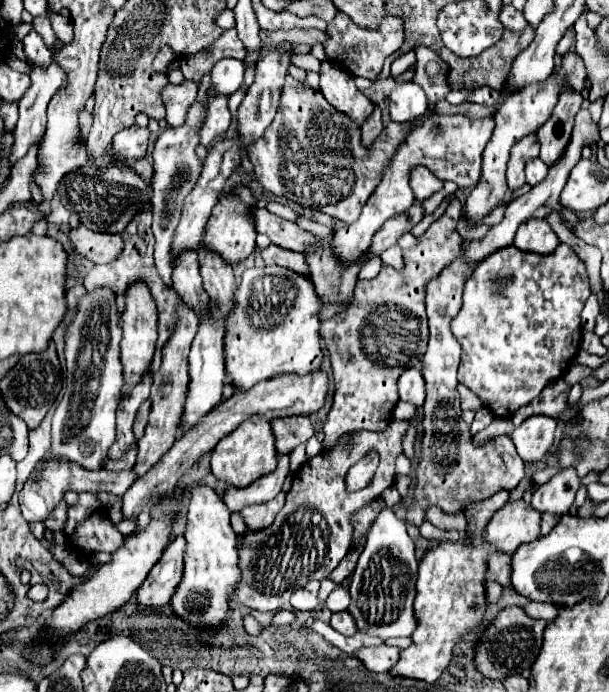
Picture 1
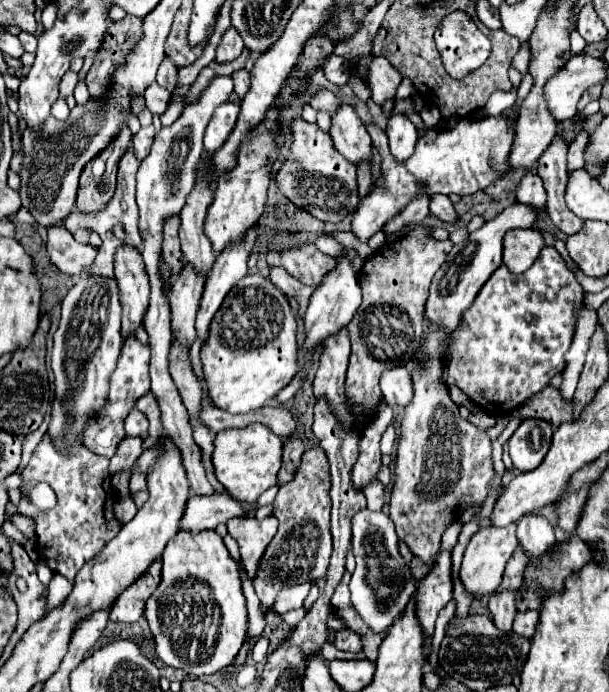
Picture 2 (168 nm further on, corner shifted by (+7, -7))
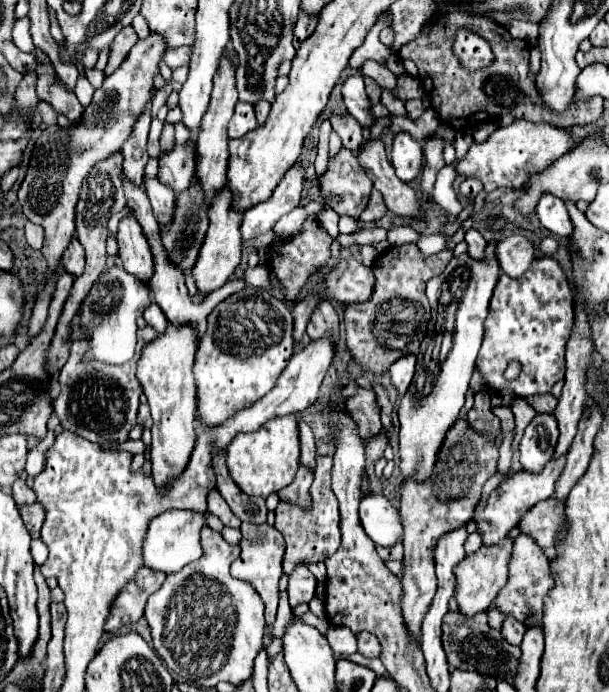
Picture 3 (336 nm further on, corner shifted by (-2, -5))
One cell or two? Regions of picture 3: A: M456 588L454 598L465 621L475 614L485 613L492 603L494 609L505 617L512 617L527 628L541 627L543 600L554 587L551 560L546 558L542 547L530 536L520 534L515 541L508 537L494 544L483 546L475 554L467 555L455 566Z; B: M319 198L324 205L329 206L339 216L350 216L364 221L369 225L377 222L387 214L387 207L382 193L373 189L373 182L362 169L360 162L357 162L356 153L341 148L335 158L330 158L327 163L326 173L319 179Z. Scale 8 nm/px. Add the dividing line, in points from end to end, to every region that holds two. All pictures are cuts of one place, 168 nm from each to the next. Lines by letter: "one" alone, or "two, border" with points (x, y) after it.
A: two, border (513, 542), (508, 562), (507, 580), (497, 592), (493, 599), (494, 602)
B: two, border (372, 188), (366, 206), (358, 216), (359, 218)

